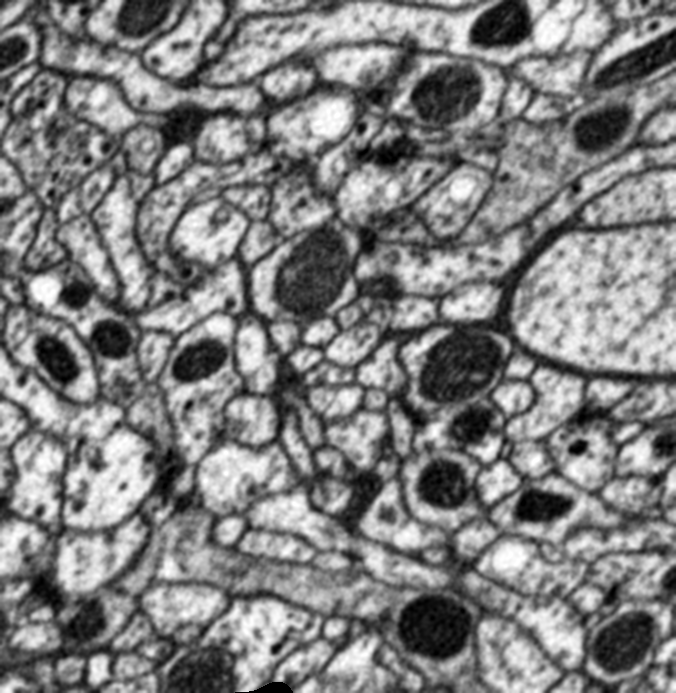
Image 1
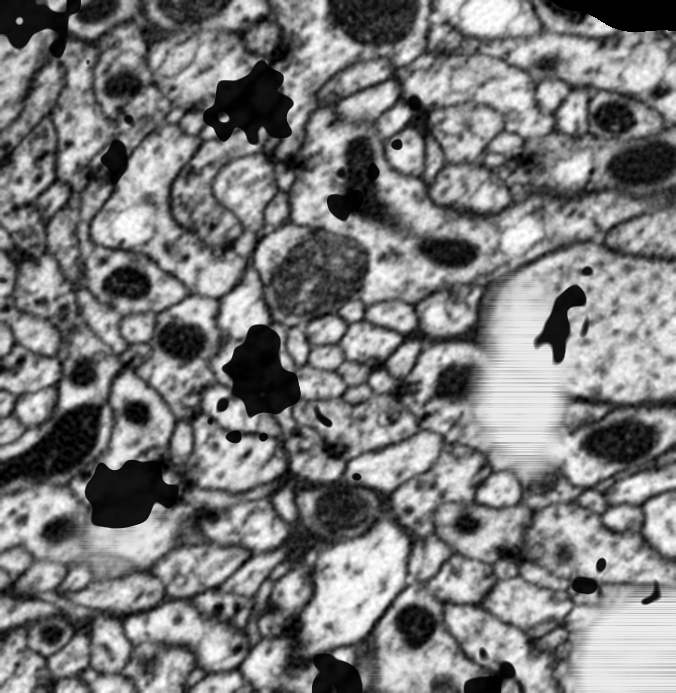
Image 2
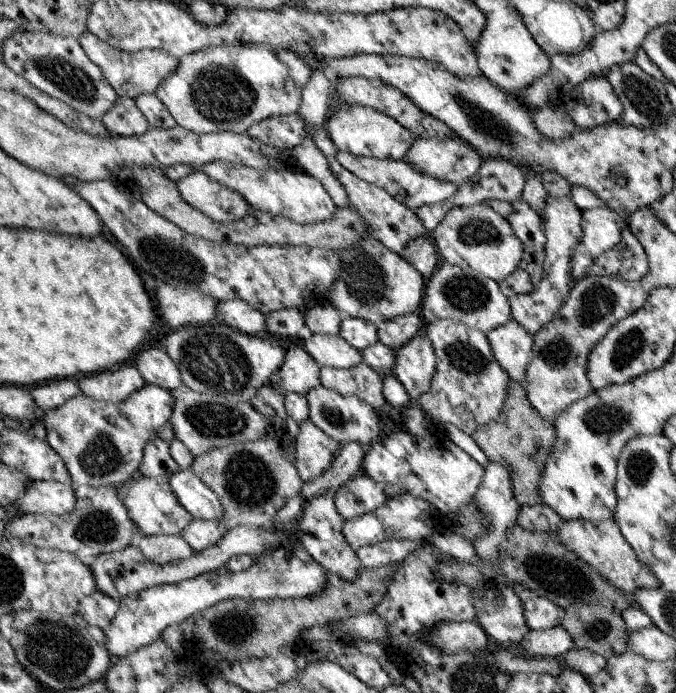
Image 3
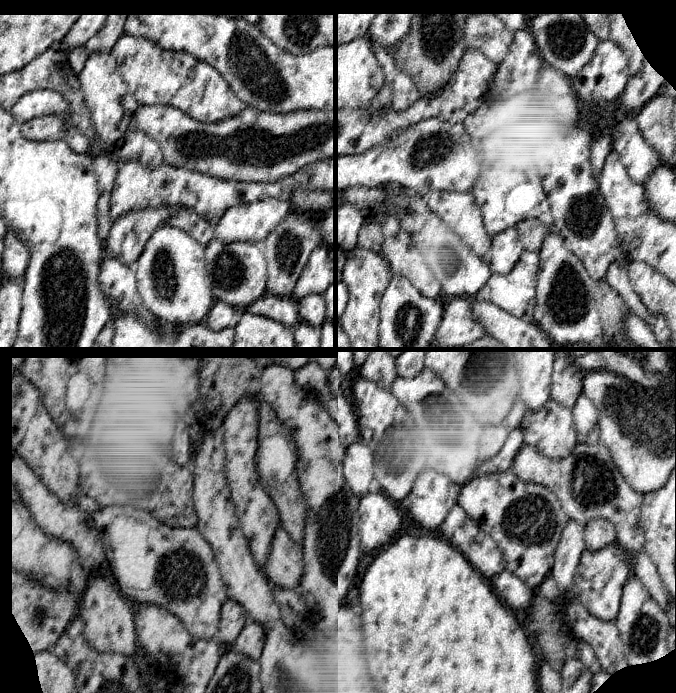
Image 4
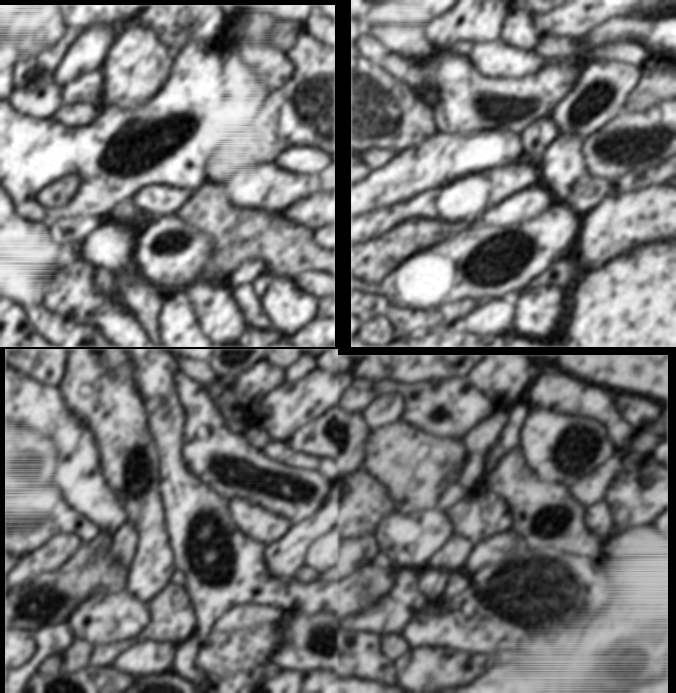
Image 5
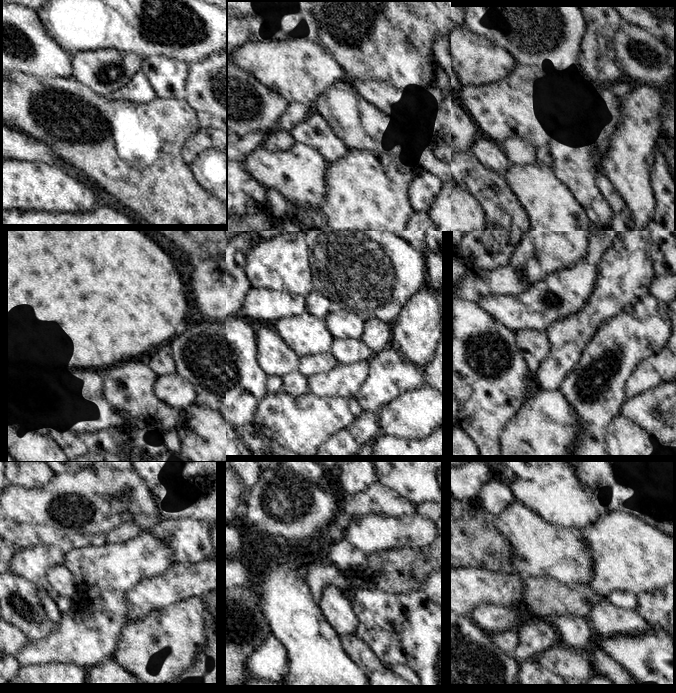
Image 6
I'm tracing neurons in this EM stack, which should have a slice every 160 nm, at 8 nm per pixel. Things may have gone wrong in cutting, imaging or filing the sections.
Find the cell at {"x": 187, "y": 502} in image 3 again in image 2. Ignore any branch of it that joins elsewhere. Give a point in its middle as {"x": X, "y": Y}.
{"x": 500, "y": 490}

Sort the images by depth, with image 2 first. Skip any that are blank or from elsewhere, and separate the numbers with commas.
2, 6, 1, 3, 4, 5

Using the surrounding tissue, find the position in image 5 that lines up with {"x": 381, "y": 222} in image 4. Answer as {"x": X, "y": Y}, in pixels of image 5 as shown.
{"x": 238, "y": 450}

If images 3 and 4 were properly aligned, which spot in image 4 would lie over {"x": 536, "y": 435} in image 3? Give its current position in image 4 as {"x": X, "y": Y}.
{"x": 322, "y": 143}

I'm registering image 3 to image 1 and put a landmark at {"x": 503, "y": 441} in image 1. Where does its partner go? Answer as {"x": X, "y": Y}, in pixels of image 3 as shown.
{"x": 172, "y": 441}

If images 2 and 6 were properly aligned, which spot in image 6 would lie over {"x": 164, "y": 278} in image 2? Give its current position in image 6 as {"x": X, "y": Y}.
{"x": 520, "y": 295}

